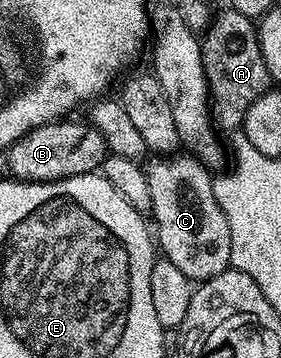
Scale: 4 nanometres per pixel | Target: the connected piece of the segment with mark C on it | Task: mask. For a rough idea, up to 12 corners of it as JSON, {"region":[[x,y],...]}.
{"region":[[167,154],[145,171],[162,259],[192,282],[231,263],[212,169]]}

